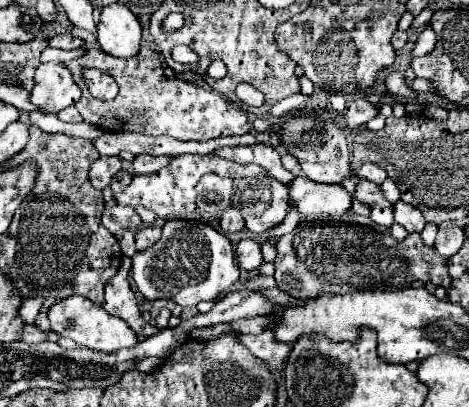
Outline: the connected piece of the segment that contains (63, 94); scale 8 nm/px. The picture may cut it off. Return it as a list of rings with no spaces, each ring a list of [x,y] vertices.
[[[44,62],[36,68],[30,102],[42,112],[58,114],[60,110],[76,104],[80,96],[82,90],[74,82],[72,70],[64,62]]]

